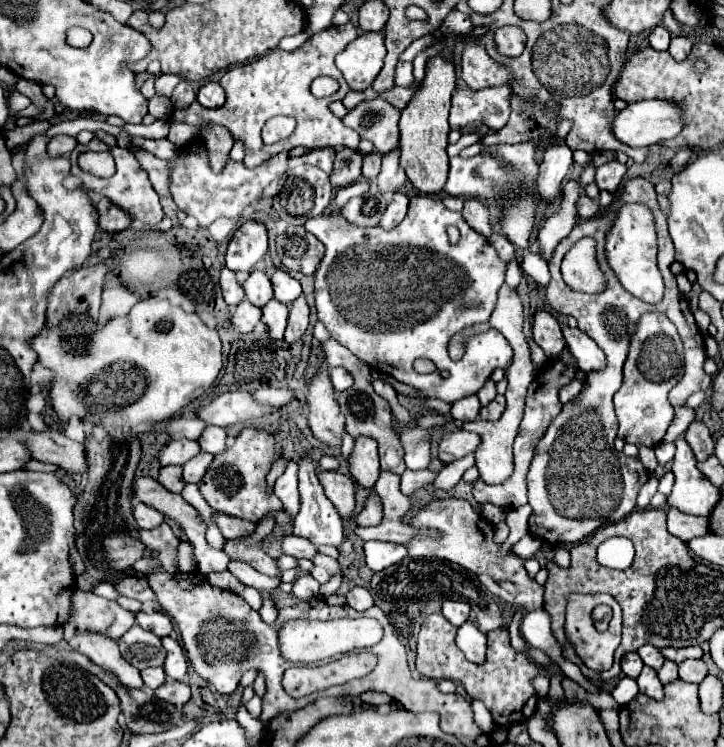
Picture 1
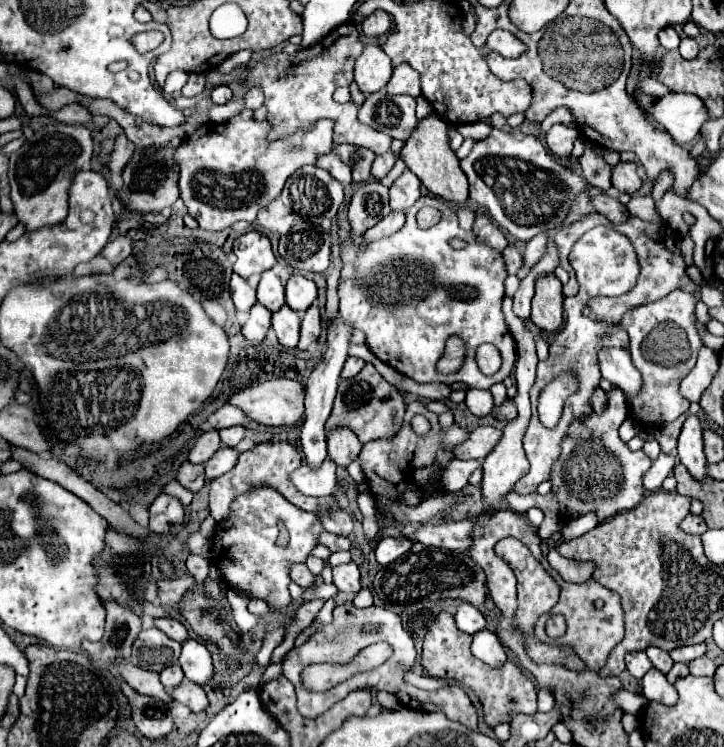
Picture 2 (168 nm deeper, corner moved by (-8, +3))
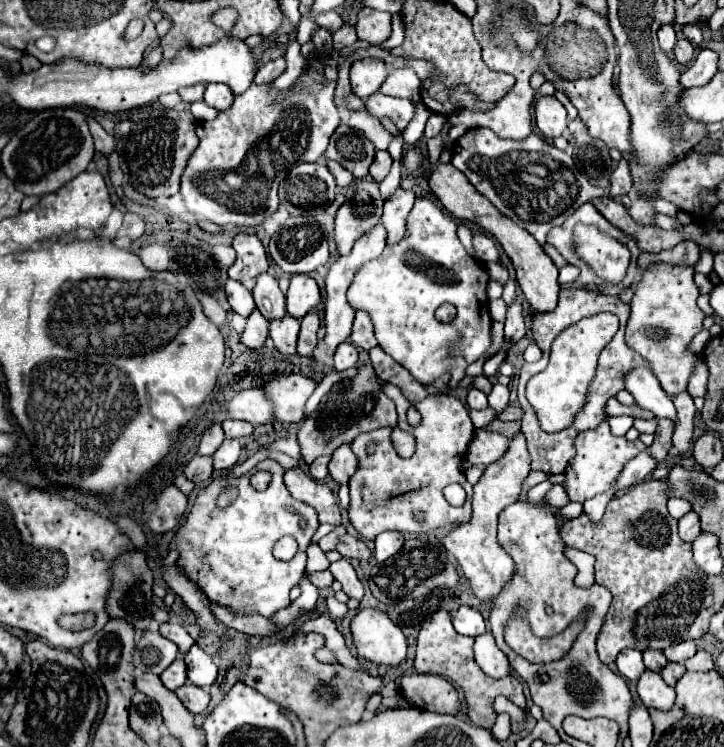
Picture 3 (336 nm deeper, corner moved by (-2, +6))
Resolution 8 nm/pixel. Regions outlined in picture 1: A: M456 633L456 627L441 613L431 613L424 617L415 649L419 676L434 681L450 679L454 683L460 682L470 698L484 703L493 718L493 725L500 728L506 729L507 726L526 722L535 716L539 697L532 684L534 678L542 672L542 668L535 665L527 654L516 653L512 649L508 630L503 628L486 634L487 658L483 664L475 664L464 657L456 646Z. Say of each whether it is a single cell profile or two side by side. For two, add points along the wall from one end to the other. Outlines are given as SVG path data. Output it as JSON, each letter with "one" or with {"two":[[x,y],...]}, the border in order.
{"A":"one"}

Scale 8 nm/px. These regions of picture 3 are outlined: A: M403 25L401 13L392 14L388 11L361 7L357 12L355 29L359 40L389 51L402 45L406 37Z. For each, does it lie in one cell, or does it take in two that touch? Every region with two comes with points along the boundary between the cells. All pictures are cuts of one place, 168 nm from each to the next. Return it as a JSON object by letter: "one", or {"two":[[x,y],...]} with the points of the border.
{"A":{"two":[[393,14],[390,18],[390,33],[378,45]]}}

